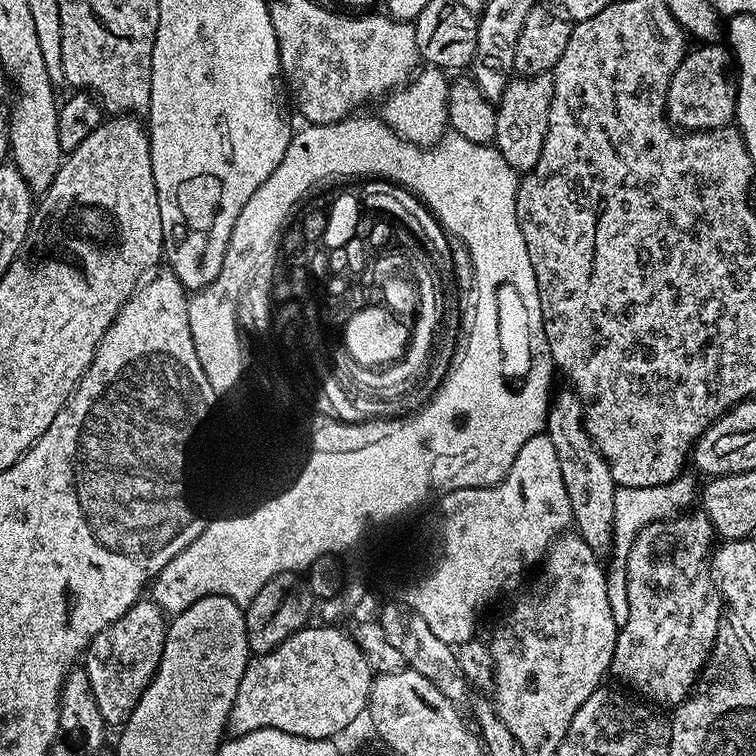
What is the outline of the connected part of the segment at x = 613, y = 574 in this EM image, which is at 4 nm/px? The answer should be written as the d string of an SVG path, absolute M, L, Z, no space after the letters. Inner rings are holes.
M681 474L669 484L662 486L638 486L637 488L617 487L614 494L614 530L612 531L612 565L607 565L604 585L606 598L610 604L610 614L617 626L630 618L630 598L626 594L626 557L630 554L630 546L634 538L646 526L662 524L665 520L675 520L685 510L691 509L698 496L698 483L695 475Z

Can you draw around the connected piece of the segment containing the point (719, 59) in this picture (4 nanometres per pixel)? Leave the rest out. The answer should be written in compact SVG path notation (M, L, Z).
M704 42L693 50L685 51L678 70L670 78L666 94L668 118L677 129L690 132L709 132L715 128L727 128L736 115L736 85L734 83L734 61L731 51L723 43Z

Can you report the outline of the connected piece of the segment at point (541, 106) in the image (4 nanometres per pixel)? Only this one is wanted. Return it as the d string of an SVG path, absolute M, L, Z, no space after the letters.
M544 72L540 76L520 76L509 79L504 87L496 109L496 138L494 146L510 162L517 174L531 172L542 154L542 142L546 138L550 102L552 101L552 74Z

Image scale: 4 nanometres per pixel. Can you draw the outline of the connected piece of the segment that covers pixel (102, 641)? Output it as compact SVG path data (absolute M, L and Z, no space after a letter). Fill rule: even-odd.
M151 599L137 600L122 618L118 618L106 630L102 630L88 643L86 649L86 671L90 680L90 690L94 690L94 702L102 714L105 725L123 726L140 695L154 678L162 658L162 646L168 633L165 613L160 611Z

